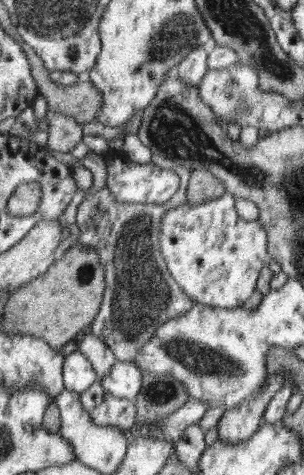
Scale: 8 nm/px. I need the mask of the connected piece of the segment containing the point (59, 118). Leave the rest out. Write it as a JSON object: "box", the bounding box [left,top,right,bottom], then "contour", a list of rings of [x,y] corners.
{"box":[46,112,82,152],"contour":[[[47,112],[49,136],[46,147],[55,152],[70,152],[75,144],[82,141],[82,125],[77,124],[73,116]]]}

